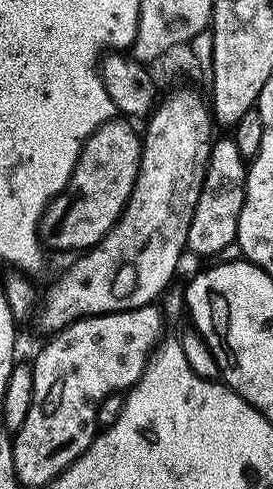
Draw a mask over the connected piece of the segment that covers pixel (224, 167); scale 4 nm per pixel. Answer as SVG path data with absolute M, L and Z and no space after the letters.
M226 137L213 144L210 161L206 165L206 180L200 201L194 210L192 225L188 229L186 246L194 255L218 255L226 246L235 242L240 225L240 209L244 209L248 160L236 149L233 137Z

